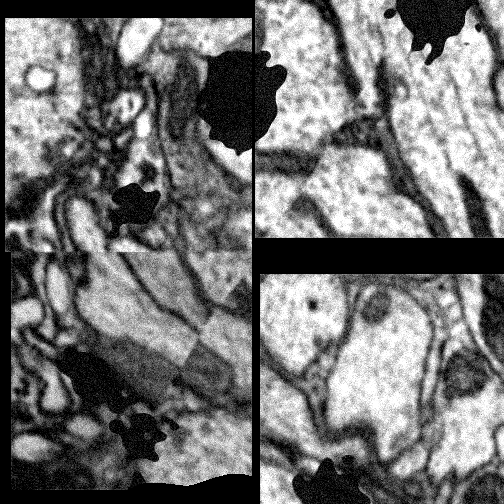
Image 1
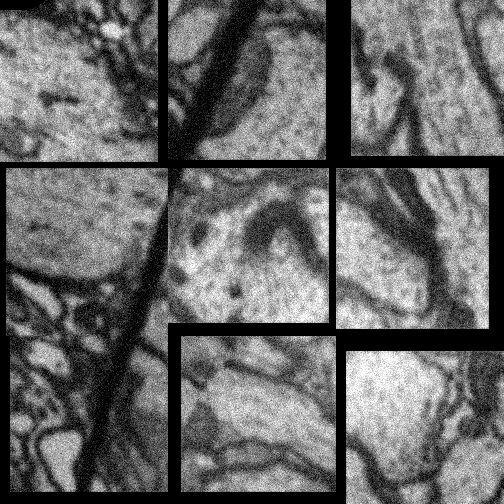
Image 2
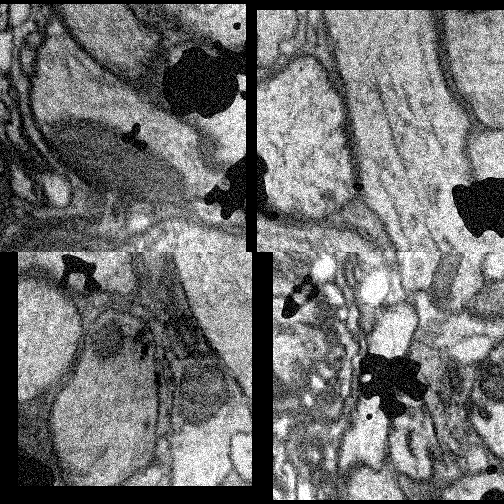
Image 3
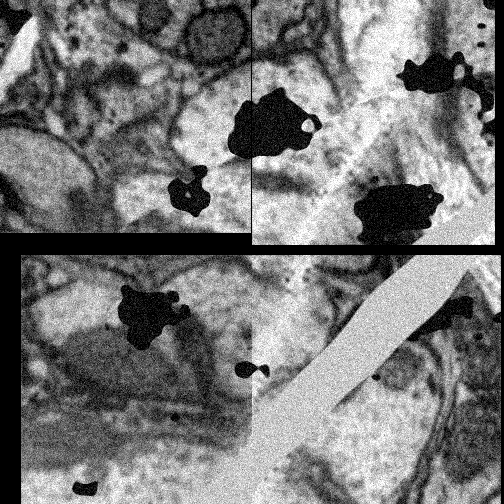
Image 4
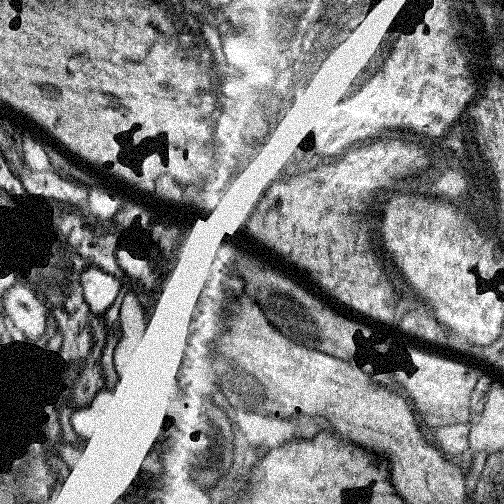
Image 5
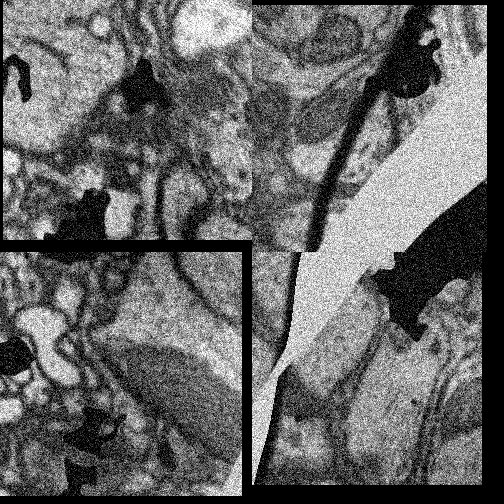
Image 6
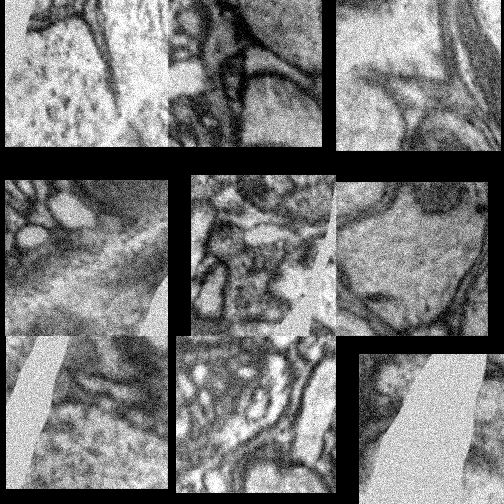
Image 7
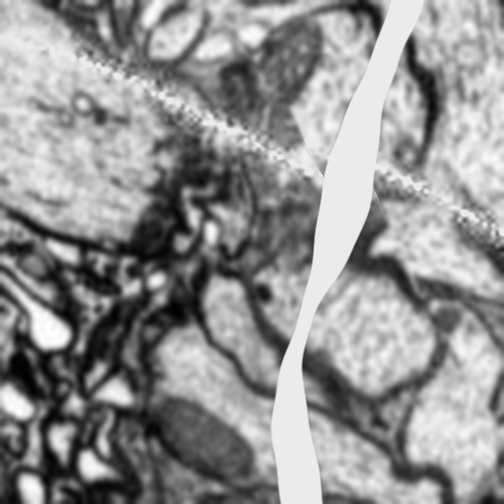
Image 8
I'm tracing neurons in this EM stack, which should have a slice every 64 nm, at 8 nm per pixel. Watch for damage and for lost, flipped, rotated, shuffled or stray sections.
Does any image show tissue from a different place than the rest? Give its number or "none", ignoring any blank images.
none

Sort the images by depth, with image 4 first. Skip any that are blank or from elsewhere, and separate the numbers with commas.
4, 7, 3, 6, 1, 8, 2, 5

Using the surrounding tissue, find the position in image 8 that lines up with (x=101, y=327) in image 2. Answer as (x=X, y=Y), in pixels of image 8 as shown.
(x=141, y=302)

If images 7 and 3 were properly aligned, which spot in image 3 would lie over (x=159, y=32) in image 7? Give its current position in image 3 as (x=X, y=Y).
(x=405, y=75)

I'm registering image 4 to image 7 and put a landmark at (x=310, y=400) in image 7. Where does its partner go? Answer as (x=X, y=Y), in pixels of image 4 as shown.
(x=72, y=90)

